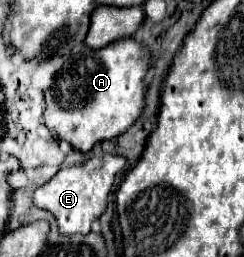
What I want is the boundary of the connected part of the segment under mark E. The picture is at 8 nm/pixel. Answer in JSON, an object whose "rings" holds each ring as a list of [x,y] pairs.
{"rings":[[[97,153],[83,165],[73,165],[59,169],[57,175],[41,185],[35,195],[33,203],[39,209],[49,211],[59,225],[59,235],[87,235],[91,231],[93,219],[97,219],[107,209],[107,193],[115,183],[115,175],[123,169],[125,159],[111,155],[111,153]]]}

